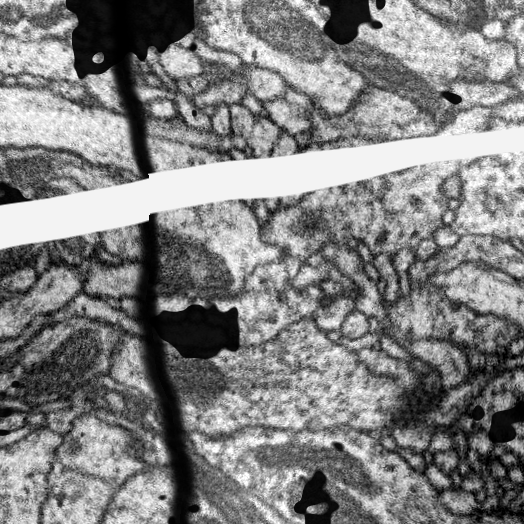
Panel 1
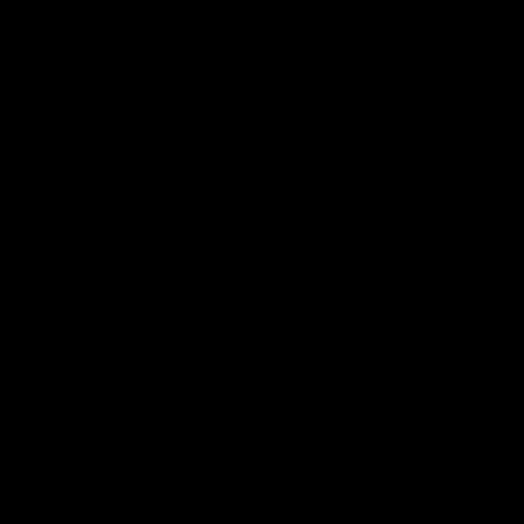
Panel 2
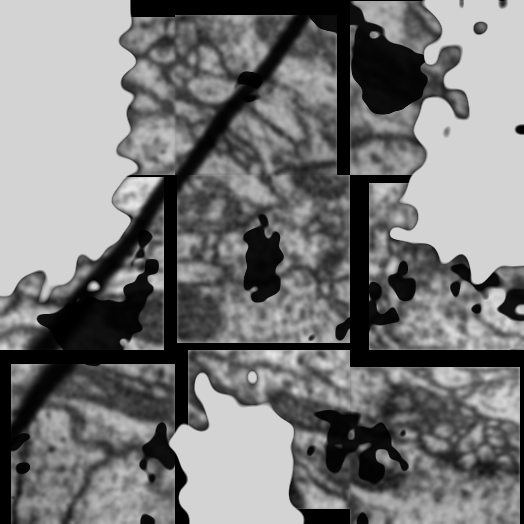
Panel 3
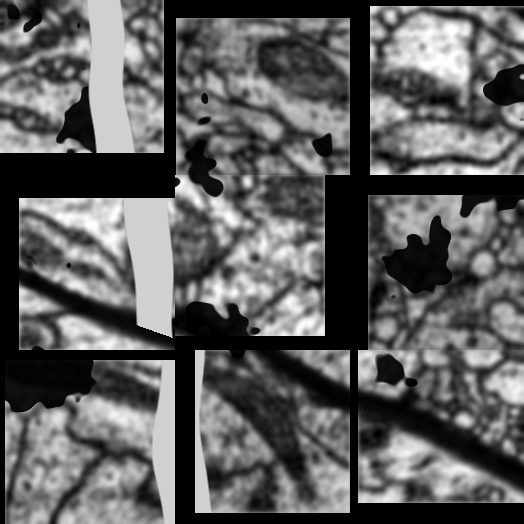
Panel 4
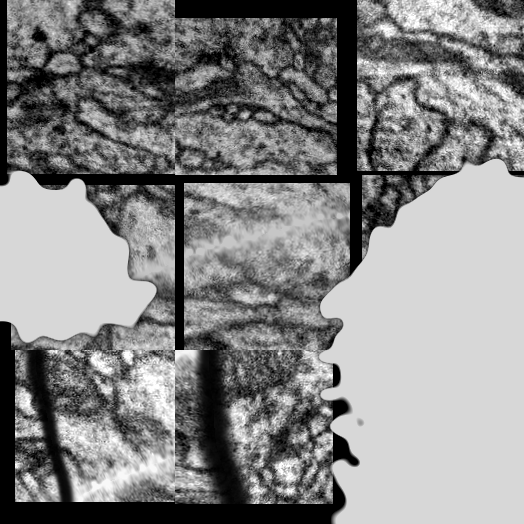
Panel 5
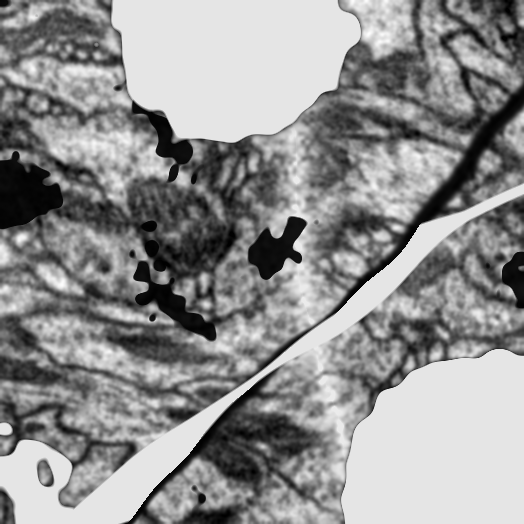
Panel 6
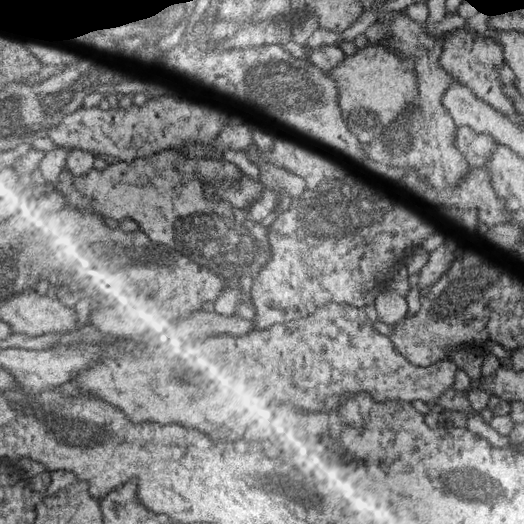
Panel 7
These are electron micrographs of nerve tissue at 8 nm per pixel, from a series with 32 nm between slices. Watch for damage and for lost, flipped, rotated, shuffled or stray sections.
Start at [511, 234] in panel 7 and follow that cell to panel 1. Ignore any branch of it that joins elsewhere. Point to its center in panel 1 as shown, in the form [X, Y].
[451, 188]

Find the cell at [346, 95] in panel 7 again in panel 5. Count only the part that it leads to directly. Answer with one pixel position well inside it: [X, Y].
[161, 401]

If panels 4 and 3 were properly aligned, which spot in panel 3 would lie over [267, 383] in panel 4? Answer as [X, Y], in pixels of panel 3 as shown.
[226, 387]

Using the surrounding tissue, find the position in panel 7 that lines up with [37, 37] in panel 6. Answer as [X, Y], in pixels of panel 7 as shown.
[77, 92]

